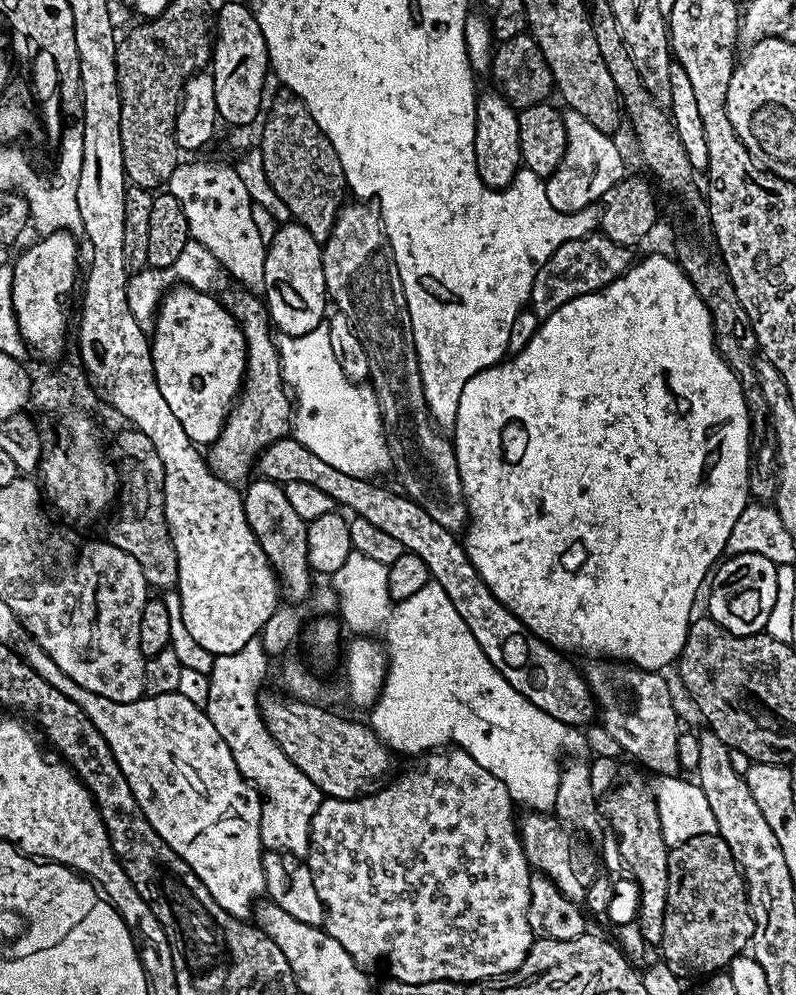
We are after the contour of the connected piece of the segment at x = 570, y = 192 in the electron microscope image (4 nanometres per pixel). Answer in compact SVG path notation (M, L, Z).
M571 110L563 113L566 126L566 154L554 170L554 174L545 179L546 198L550 198L550 206L559 212L577 212L583 208L591 208L622 179L625 179L624 156L613 137L607 132L598 130L582 114Z

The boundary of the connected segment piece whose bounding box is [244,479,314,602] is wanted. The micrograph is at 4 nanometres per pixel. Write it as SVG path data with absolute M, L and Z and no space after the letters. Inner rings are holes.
M261 479L259 483L260 496L264 501L261 504L245 503L246 522L250 530L254 530L254 538L258 538L262 554L266 554L270 566L276 571L281 593L292 602L307 601L314 588L312 563L308 560L309 525L298 518L297 512L290 507L281 485L265 479Z

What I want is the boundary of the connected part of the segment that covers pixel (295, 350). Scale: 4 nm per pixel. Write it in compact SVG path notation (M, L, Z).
M321 326L310 330L310 334L305 336L286 336L281 335L278 340L280 349L280 368L284 371L285 385L294 393L294 438L302 446L306 446L306 450L311 450L314 454L318 454L325 462L330 462L330 466L334 466L334 470L342 470L346 474L350 474L354 478L362 478L363 480L372 480L384 468L384 463L389 463L390 453L386 447L386 429L384 427L384 419L378 410L375 391L369 390L363 383L352 383L350 378L344 376L343 370L337 367L334 349L328 343L327 327Z

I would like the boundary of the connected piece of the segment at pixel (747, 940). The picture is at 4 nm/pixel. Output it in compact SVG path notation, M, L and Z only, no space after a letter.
M702 834L698 838L690 838L690 842L682 842L675 845L669 851L668 861L670 862L670 874L668 875L668 901L666 902L666 922L662 930L662 942L659 944L659 951L664 951L664 960L668 963L668 968L676 976L698 976L697 978L707 978L713 973L719 973L731 965L734 957L741 955L751 945L754 922L748 909L748 891L744 885L744 875L740 872L740 867L734 862L734 854L730 854L730 846L720 835L711 836Z

